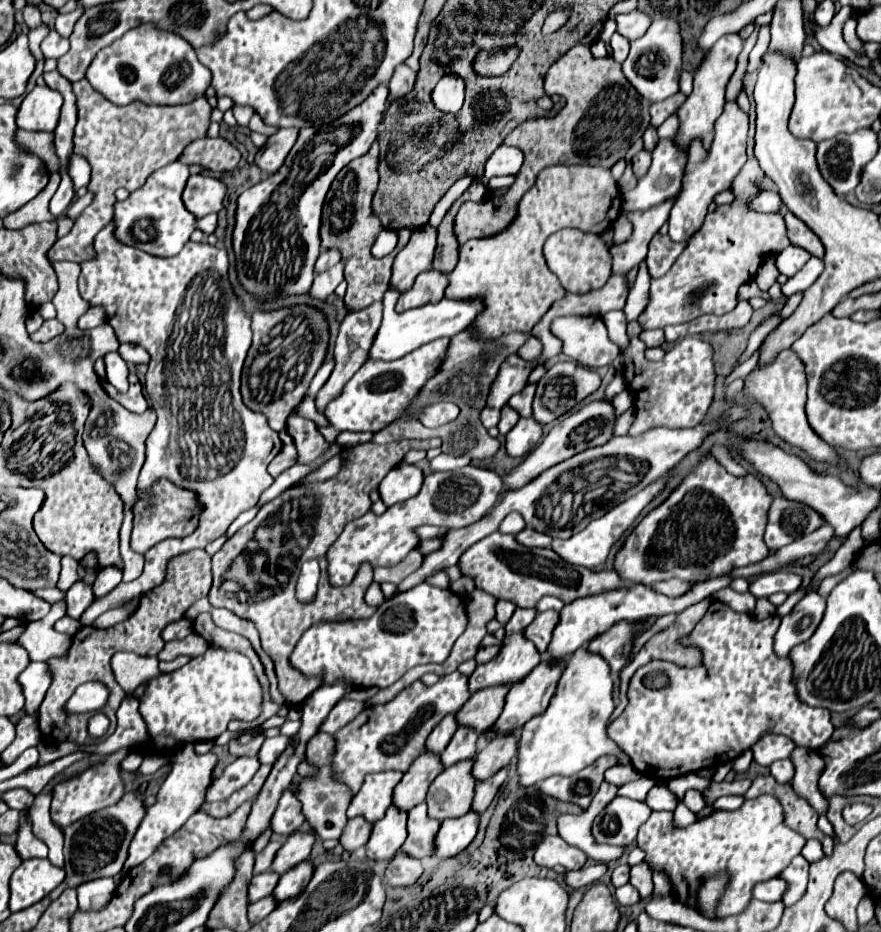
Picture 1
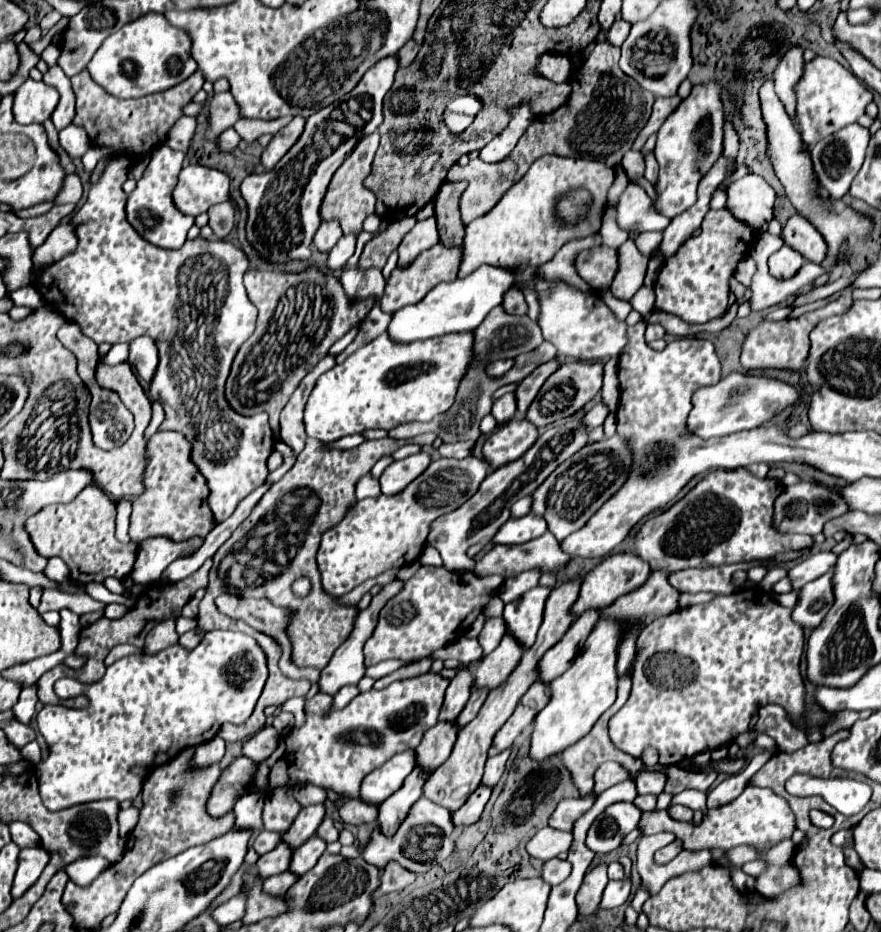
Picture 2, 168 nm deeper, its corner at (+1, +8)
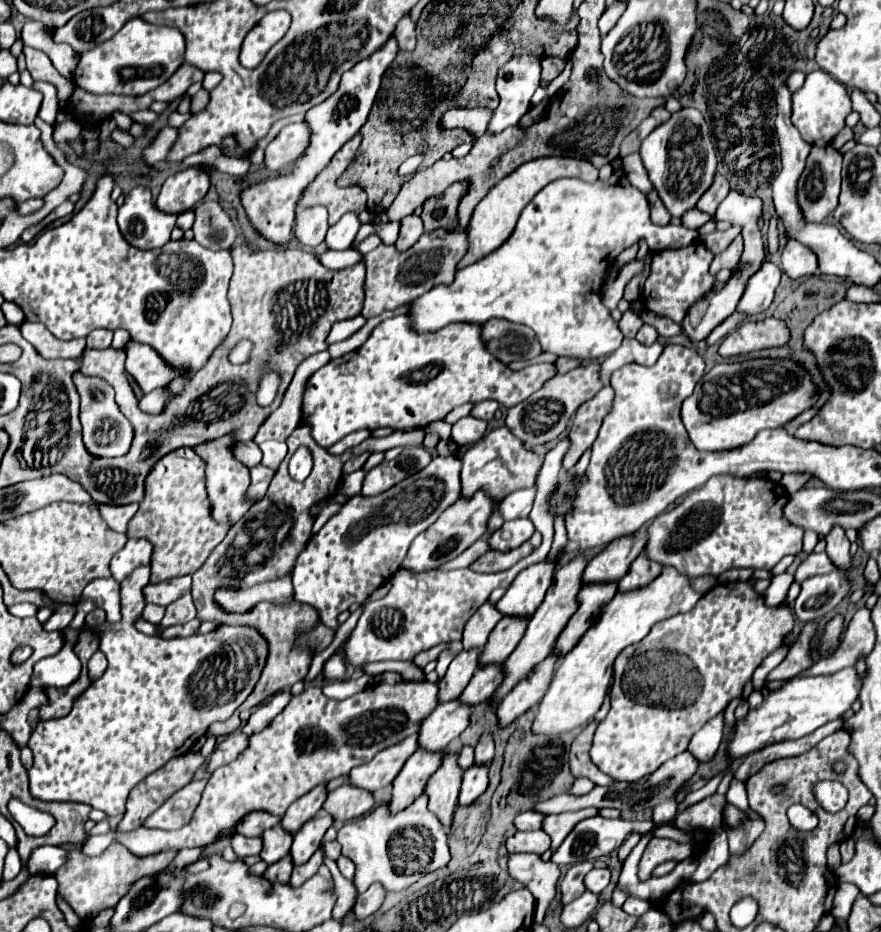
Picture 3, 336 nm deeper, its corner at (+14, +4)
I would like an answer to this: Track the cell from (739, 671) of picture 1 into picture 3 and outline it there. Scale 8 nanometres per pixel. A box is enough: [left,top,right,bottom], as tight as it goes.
[590,581,792,781]

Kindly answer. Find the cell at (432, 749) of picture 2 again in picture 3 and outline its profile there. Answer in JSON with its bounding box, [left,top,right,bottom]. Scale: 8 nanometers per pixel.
[418,699,470,753]

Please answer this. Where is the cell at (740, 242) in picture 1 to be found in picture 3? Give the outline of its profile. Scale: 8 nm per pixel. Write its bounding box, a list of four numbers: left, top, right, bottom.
[642,241,714,323]

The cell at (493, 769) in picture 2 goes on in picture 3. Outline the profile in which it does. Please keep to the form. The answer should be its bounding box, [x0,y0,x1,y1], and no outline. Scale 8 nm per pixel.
[474,735,494,765]

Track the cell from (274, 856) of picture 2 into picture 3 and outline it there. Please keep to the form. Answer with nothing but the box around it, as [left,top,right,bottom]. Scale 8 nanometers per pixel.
[260,825,292,865]

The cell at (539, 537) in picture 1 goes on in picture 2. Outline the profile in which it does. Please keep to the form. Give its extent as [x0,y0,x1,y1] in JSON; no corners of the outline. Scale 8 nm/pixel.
[473,513,547,561]

